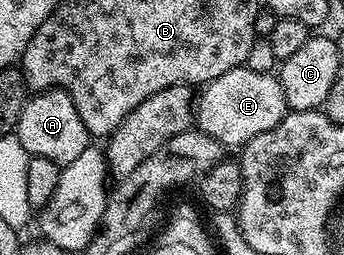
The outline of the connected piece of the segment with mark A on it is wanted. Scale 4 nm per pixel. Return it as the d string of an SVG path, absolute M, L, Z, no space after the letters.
M48 88L46 92L34 93L21 110L17 135L28 157L49 158L49 162L60 166L73 162L92 143L93 137L85 130L73 98L60 88Z

